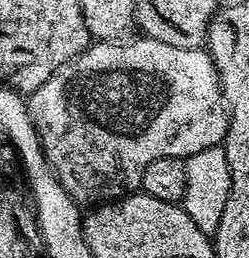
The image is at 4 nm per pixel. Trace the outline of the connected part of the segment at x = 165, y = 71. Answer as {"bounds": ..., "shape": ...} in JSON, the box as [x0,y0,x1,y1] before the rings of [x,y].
{"bounds":[26,36,229,208],"shape":[[[146,36],[138,37],[117,42],[96,41],[88,46],[78,58],[74,58],[67,63],[56,74],[51,74],[49,80],[45,80],[45,84],[41,84],[41,88],[34,90],[26,99],[27,107],[30,110],[31,123],[39,137],[44,156],[47,157],[51,169],[55,172],[55,177],[59,179],[59,182],[65,188],[65,192],[83,208],[114,202],[116,198],[125,198],[129,194],[136,193],[142,187],[145,168],[149,168],[149,164],[153,164],[153,160],[161,160],[162,158],[182,158],[186,160],[205,148],[220,145],[227,134],[229,115],[223,100],[223,89],[219,86],[219,70],[213,64],[210,53],[203,48],[197,50],[193,48],[173,48],[173,44],[165,44],[161,40],[153,40]]]}

